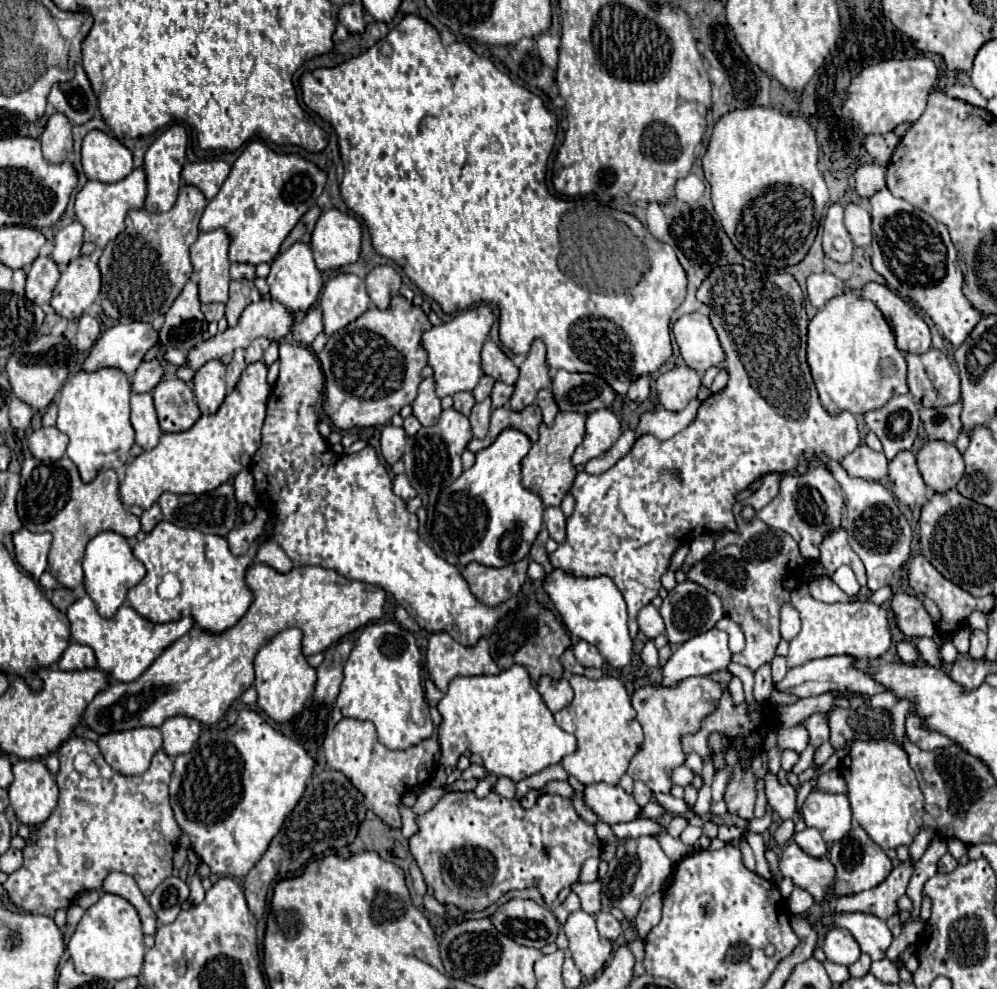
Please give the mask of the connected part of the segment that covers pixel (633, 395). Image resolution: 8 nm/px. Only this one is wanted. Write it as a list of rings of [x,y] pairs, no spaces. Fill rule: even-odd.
[[[642,376],[642,378],[638,378],[638,380],[630,386],[628,398],[630,398],[632,402],[636,402],[636,404],[642,404],[648,396],[650,396],[650,378],[648,378],[648,376]]]

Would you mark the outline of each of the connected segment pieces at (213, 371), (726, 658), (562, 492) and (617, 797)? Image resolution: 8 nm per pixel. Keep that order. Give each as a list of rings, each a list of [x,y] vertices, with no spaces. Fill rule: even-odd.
[[[210,360],[194,376],[194,394],[202,414],[216,414],[226,398],[226,366],[220,360]]]
[[[712,628],[674,650],[668,664],[662,668],[662,686],[674,688],[684,678],[708,676],[712,672],[728,670],[732,652],[728,648],[728,634]]]
[[[558,412],[556,422],[552,428],[546,424],[540,426],[540,438],[532,446],[532,450],[522,460],[522,484],[530,492],[538,494],[544,506],[560,506],[562,498],[570,492],[576,468],[570,464],[570,456],[574,454],[576,446],[584,438],[584,422],[586,416],[578,412]]]
[[[588,784],[582,794],[584,804],[606,824],[632,822],[640,812],[640,806],[634,802],[632,794],[626,794],[620,786]]]

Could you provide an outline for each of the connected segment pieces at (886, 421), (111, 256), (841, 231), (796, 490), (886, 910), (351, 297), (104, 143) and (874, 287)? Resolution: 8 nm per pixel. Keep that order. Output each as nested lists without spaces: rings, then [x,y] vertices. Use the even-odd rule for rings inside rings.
[[[894,396],[884,408],[868,412],[864,418],[868,428],[880,438],[888,462],[898,452],[912,448],[920,418],[916,404],[908,396]]]
[[[184,184],[180,188],[176,204],[168,212],[152,216],[154,230],[150,230],[146,236],[134,230],[130,218],[126,220],[126,230],[106,244],[98,262],[98,268],[102,272],[100,302],[104,314],[110,320],[152,322],[156,316],[168,312],[168,308],[182,292],[184,284],[192,274],[188,250],[200,234],[198,222],[204,208],[206,208],[206,198],[202,196],[202,192],[196,186]]]
[[[832,204],[828,208],[824,220],[824,234],[822,234],[824,254],[834,262],[850,262],[854,252],[854,242],[844,228],[844,206]]]
[[[818,466],[802,476],[780,474],[778,496],[758,513],[751,506],[744,506],[741,514],[744,522],[750,522],[752,518],[760,518],[768,526],[788,532],[798,542],[804,558],[818,560],[822,540],[830,536],[830,532],[836,532],[842,526],[842,512],[844,512],[844,494],[840,484],[826,468]]]
[[[908,860],[894,868],[880,886],[860,892],[858,896],[838,898],[836,912],[868,912],[882,920],[888,920],[890,916],[898,914],[898,900],[900,896],[904,896],[910,876],[912,864]]]
[[[338,274],[324,284],[320,294],[320,310],[324,334],[330,336],[346,324],[362,316],[370,306],[364,280],[356,274]]]
[[[90,130],[82,142],[82,168],[88,180],[118,182],[132,172],[132,152],[114,136]]]
[[[866,284],[860,290],[860,296],[882,312],[894,332],[900,352],[922,354],[930,350],[930,328],[898,294],[882,284]]]

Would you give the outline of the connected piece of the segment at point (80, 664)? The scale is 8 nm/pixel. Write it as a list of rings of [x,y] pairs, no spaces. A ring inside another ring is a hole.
[[[72,642],[66,652],[62,654],[58,662],[60,670],[86,670],[86,668],[96,668],[96,656],[90,646]]]

